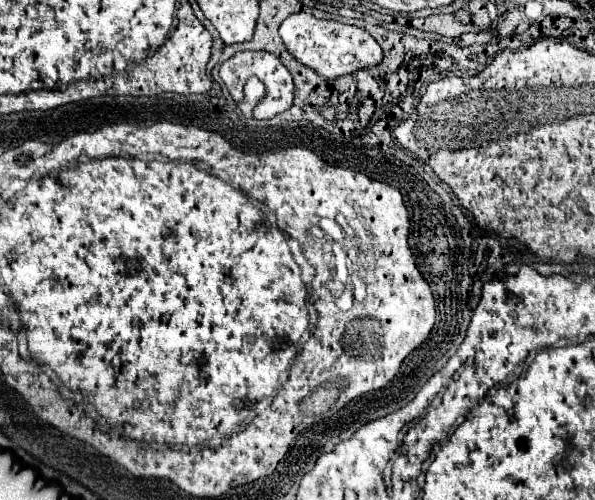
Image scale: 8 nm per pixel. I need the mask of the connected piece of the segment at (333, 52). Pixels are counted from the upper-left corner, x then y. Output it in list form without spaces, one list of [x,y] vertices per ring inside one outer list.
[[[304,12],[292,14],[280,24],[280,38],[286,44],[286,50],[300,64],[312,68],[322,80],[334,80],[334,72],[340,72],[340,76],[344,76],[364,68],[374,68],[384,58],[380,44],[366,30],[332,20],[316,20],[314,16]]]

